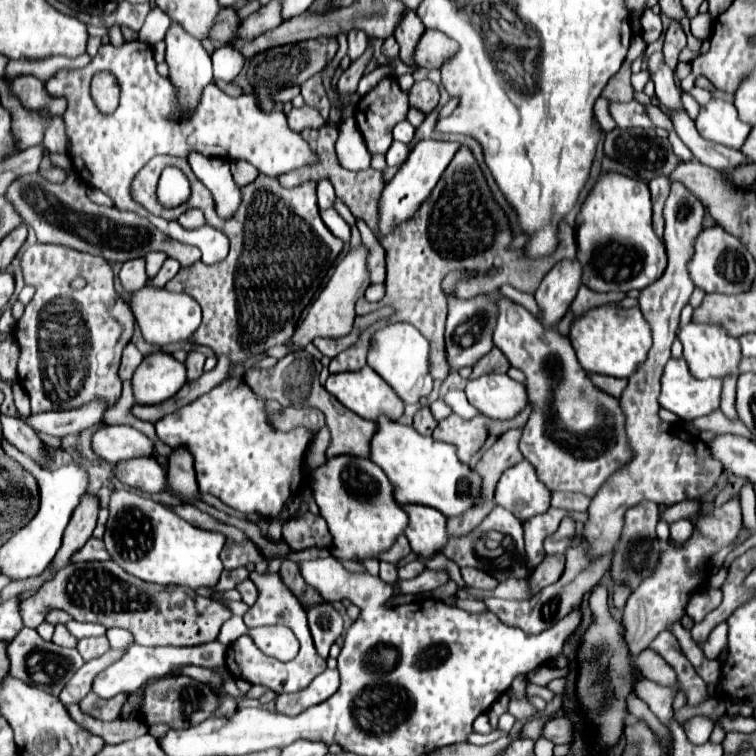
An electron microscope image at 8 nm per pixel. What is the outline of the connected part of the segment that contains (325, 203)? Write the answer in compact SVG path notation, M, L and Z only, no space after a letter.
M320 178L318 180L318 206L320 208L332 208L334 198L336 198L336 194L334 194L334 188L332 188L330 180Z

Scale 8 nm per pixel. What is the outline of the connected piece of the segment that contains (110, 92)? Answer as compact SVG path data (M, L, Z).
M98 72L94 74L91 85L91 96L98 108L102 112L114 112L114 108L118 106L118 96L120 96L120 88L114 76L110 76L108 72Z

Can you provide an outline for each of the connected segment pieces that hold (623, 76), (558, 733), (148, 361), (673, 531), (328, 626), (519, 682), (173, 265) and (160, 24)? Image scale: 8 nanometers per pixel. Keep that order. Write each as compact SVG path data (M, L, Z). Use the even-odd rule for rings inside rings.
M622 66L622 70L608 80L602 96L612 98L612 100L614 100L616 96L634 96L632 84L630 84L630 74L632 74L630 68L628 68L628 66ZM628 90L630 90L630 92L628 92Z
M552 718L542 726L540 736L550 740L552 744L568 744L570 742L570 734L572 734L572 726L568 720L564 718Z
M156 352L142 360L132 386L138 404L158 404L172 398L186 384L186 364L170 354Z
M678 520L678 522L672 522L670 524L670 538L674 540L674 542L684 542L684 540L688 540L690 538L690 524L688 524L688 520Z
M318 604L308 608L308 626L322 658L328 658L330 646L342 634L342 616L330 604Z
M520 676L520 678L516 678L516 682L512 682L512 686L510 686L510 690L508 690L508 696L510 698L516 698L516 700L522 700L524 696L526 696L526 678L524 676Z
M166 258L164 266L162 266L160 272L156 274L156 278L152 280L152 286L154 286L154 288L164 288L166 282L172 280L172 278L178 274L178 270L180 270L178 260L174 260L174 258Z
M154 8L148 14L148 18L146 18L146 22L144 22L142 30L140 30L140 40L154 46L156 42L160 42L164 38L168 26L170 26L170 18L160 8Z

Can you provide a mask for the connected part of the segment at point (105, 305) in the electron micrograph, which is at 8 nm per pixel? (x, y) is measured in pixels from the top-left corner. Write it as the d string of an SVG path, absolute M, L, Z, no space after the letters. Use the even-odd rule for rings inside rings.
M32 244L26 248L26 252L22 254L22 260L20 260L20 266L22 266L22 274L24 274L24 282L28 286L34 286L36 288L36 294L34 298L30 300L30 304L26 306L24 310L24 316L18 320L16 328L14 328L14 338L18 340L18 344L22 346L22 356L20 356L20 362L18 362L18 378L20 378L20 384L22 388L28 392L30 396L30 408L32 408L32 414L42 414L42 412L48 412L48 410L54 410L54 408L78 408L94 398L106 398L110 402L116 402L120 398L120 390L122 390L122 380L118 378L118 366L120 366L120 356L122 356L122 348L128 344L128 340L132 338L132 330L134 330L134 314L130 310L130 306L126 302L122 302L122 298L116 294L114 290L114 274L112 274L112 268L110 264L104 260L104 258L98 258L98 256L92 256L92 254L82 254L78 250L70 250L66 246L58 246L58 244ZM74 278L84 278L86 280L86 286L76 290L72 288L72 280Z

